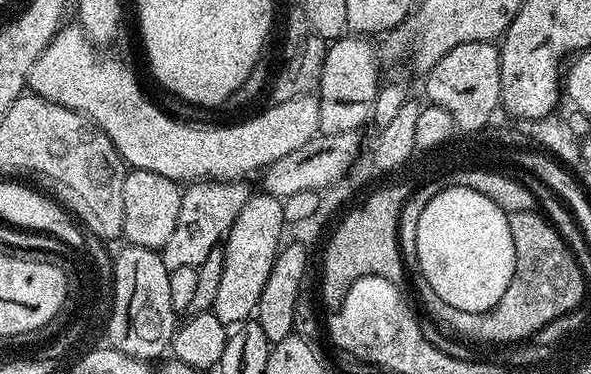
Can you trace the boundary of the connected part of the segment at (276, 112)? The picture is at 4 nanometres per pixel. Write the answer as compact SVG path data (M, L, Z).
M64 24L56 33L53 40L45 47L45 51L36 59L31 68L31 72L27 75L27 84L30 92L36 97L44 97L47 101L52 101L58 105L69 107L73 111L77 111L81 115L90 117L91 122L101 131L105 131L105 135L109 135L109 139L113 143L113 147L117 147L117 151L123 156L124 162L131 169L140 169L141 171L153 171L157 175L165 175L165 179L173 179L180 183L190 183L193 181L237 181L246 178L246 173L262 171L267 168L269 163L273 163L277 159L281 159L281 155L289 155L289 151L297 151L297 147L305 147L307 141L312 141L319 133L319 99L318 96L306 93L305 95L297 95L297 99L285 99L285 103L277 103L276 105L268 104L267 109L260 111L256 117L251 117L248 121L243 121L240 125L190 125L187 121L178 121L175 117L170 117L167 113L162 113L145 94L139 90L139 85L135 82L135 77L118 61L115 57L106 57L104 50L100 46L94 44L85 34L78 24Z

